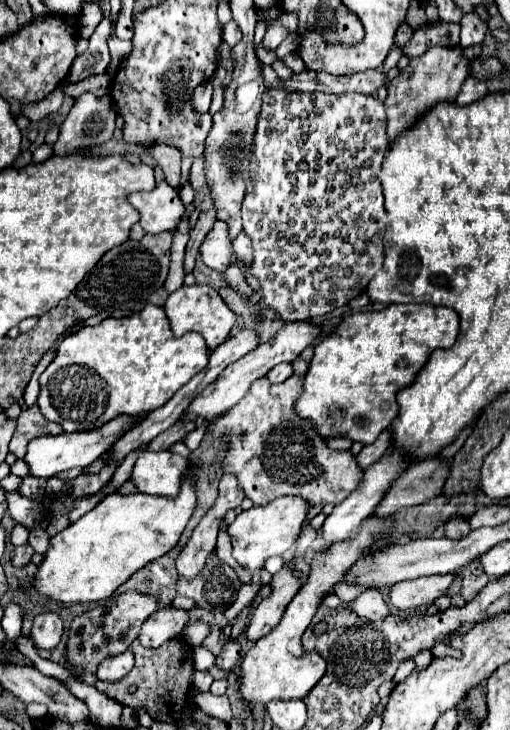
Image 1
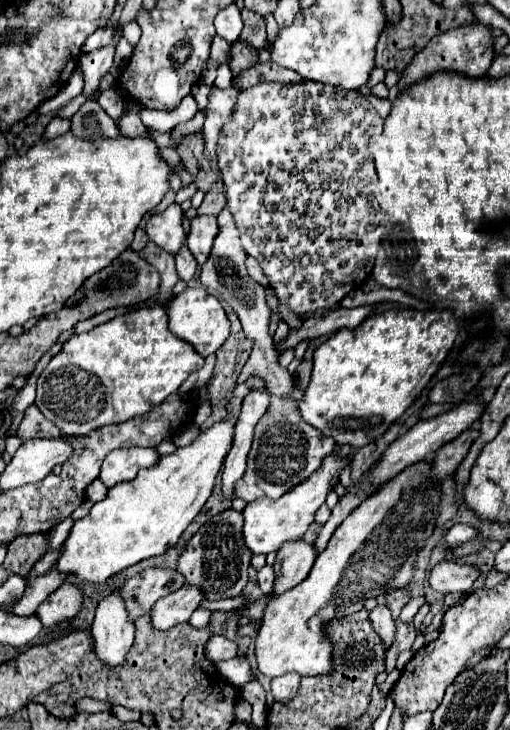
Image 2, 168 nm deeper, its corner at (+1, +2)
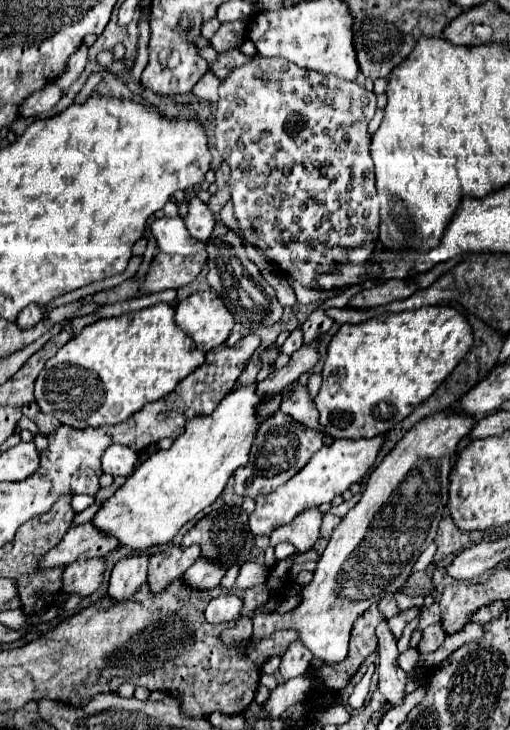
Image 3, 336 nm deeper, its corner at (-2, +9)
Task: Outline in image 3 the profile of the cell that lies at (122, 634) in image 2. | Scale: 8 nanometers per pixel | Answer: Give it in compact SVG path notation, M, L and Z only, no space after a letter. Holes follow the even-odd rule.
M131 555L121 559L109 579L109 595L117 601L129 599L145 581L147 581L147 565L149 565L149 555Z

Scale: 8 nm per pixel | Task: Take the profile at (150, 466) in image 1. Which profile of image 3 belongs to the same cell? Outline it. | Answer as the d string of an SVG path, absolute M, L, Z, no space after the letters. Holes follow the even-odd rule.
M111 445L101 457L101 469L109 475L127 475L133 469L137 453L125 445Z

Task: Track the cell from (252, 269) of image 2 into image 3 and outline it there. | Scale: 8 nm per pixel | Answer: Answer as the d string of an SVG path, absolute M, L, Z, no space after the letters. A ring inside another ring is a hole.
M263 271L263 277L269 281L269 285L275 289L275 293L277 293L277 299L279 299L279 303L283 305L283 307L291 307L291 305L295 305L295 293L293 293L293 289L287 285L287 281L281 281L281 277L277 277L275 273L269 273L269 271Z

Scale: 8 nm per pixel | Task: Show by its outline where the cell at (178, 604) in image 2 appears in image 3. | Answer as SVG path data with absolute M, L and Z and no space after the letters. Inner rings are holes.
M199 557L187 571L185 571L185 581L191 587L197 589L213 589L221 583L223 575L227 569L221 569L221 565L213 565L213 561L205 561L205 557Z

